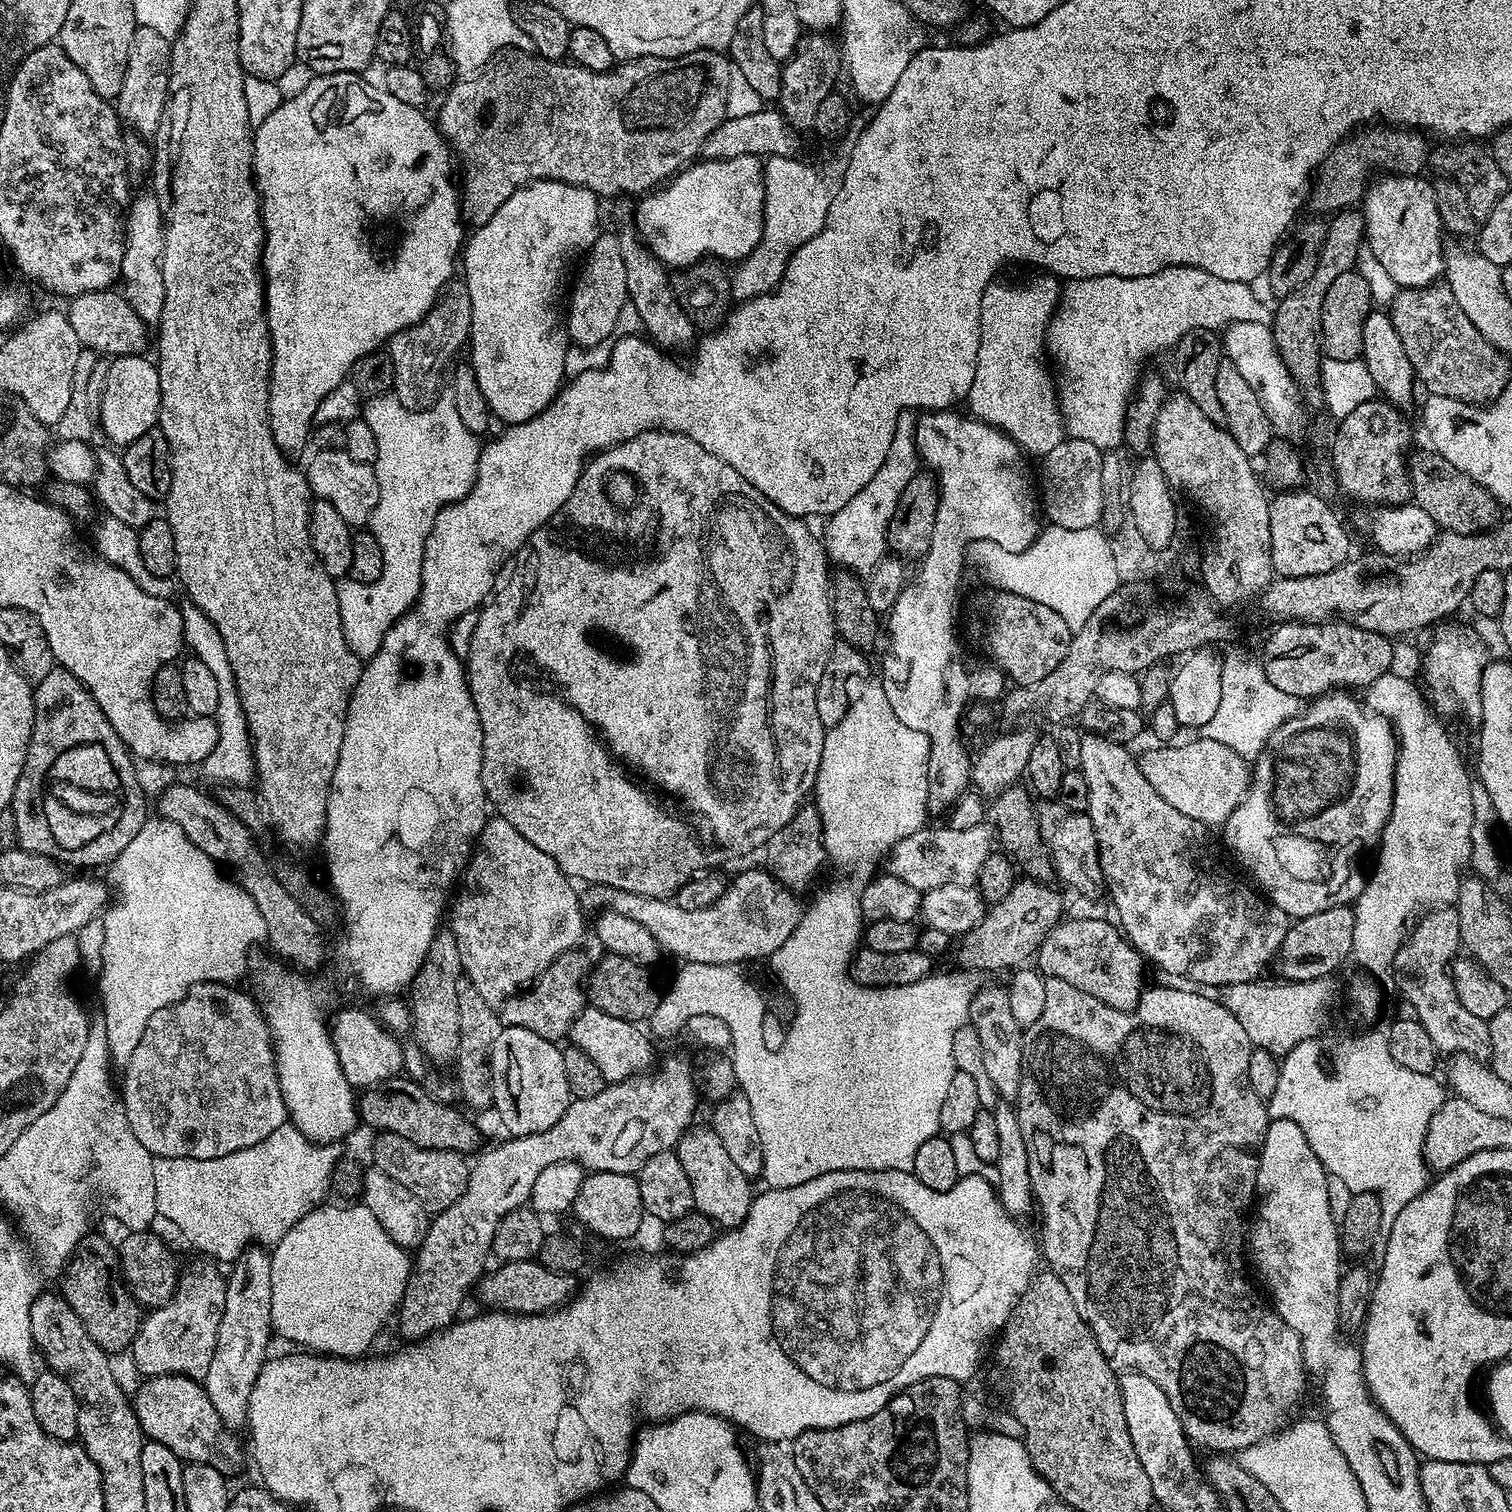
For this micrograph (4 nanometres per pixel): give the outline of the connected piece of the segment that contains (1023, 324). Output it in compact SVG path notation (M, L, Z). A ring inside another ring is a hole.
M1048 274L1025 284L1000 283L989 284L982 294L978 362L966 407L976 419L1004 432L1025 453L1043 458L1066 439L1057 385L1044 365L1045 336L1060 302L1062 284Z

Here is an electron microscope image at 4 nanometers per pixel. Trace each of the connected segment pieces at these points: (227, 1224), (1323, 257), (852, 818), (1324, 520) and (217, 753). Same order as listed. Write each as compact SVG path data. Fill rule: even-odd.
M286 1122L282 1126L278 1126L278 1130L274 1130L274 1134L270 1134L270 1138L262 1138L262 1142L258 1142L258 1146L246 1146L246 1150L234 1150L234 1154L226 1154L222 1158L199 1160L198 1158L162 1158L157 1156L154 1159L154 1202L157 1213L161 1217L165 1216L200 1251L197 1253L205 1254L217 1261L235 1262L240 1259L245 1248L253 1242L261 1246L275 1246L303 1216L310 1214L315 1208L319 1208L325 1203L324 1195L330 1192L332 1172L336 1169L336 1163L342 1158L340 1148L341 1145L336 1142L310 1140L306 1134L297 1130L295 1124Z
M1345 210L1335 213L1327 221L1327 226L1326 238L1320 251L1320 257L1316 260L1314 274L1310 274L1310 278L1306 278L1306 282L1302 282L1298 290L1279 297L1280 305L1275 305L1270 325L1280 357L1288 365L1292 372L1292 379L1301 389L1320 388L1322 302L1326 302L1326 290L1330 290L1334 278L1338 278L1338 274L1346 274L1355 269L1356 259L1366 240L1364 218L1359 211Z
M872 692L868 704L855 700L844 716L827 729L820 769L816 772L814 803L820 811L824 831L824 851L840 864L872 864L902 838L925 827L930 816L927 796L927 756L908 756L908 748L924 748L925 732L912 730L900 722L884 692Z
M1284 490L1271 497L1270 558L1277 577L1306 578L1310 574L1326 574L1350 559L1352 544L1348 532L1336 512L1320 496L1305 490Z
M191 602L180 608L184 619L184 642L187 651L195 659L201 660L214 674L218 682L218 710L214 723L218 730L218 742L214 750L204 759L202 771L208 780L213 780L216 786L251 785L256 778L256 760L252 757L252 735L246 722L246 714L242 710L240 695L236 689L236 679L232 673L230 662L226 658L226 646L222 642L222 634L204 617L204 612ZM186 605L186 606L185 606ZM192 651L192 652L191 652Z

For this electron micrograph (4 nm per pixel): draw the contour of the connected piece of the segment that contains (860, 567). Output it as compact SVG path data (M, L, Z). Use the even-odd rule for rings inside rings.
M908 412L900 416L896 423L894 441L890 444L890 450L887 452L887 459L883 462L877 474L874 474L874 477L870 478L870 482L868 482L846 506L842 506L842 509L830 516L825 523L827 526L825 532L822 532L822 543L829 559L833 563L838 562L840 564L838 565L839 567L858 574L868 574L871 573L875 565L877 565L880 559L885 557L887 553L887 527L889 526L890 520L892 520L892 516L894 516L894 512L896 512L897 506L899 506L903 490L905 490L909 480L918 472L918 467L916 467L915 464L915 462L918 462L918 451L916 449L917 421L915 417L912 418L911 416L913 415Z

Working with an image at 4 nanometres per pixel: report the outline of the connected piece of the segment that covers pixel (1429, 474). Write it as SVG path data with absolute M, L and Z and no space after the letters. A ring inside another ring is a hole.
M1434 450L1427 451L1413 451L1407 457L1408 485L1412 500L1434 518L1437 529L1454 534L1478 534L1496 527L1502 516L1501 505L1496 503L1496 499L1482 485L1462 474L1458 466L1450 466L1450 462Z

